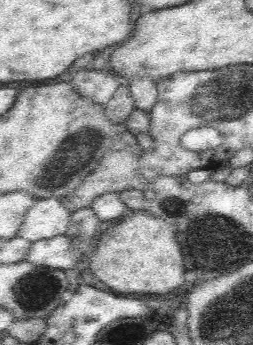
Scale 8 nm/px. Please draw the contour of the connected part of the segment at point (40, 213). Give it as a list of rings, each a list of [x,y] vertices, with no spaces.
[[[36,199],[24,215],[18,236],[32,243],[55,235],[64,235],[68,231],[70,215],[71,211],[59,199]]]

